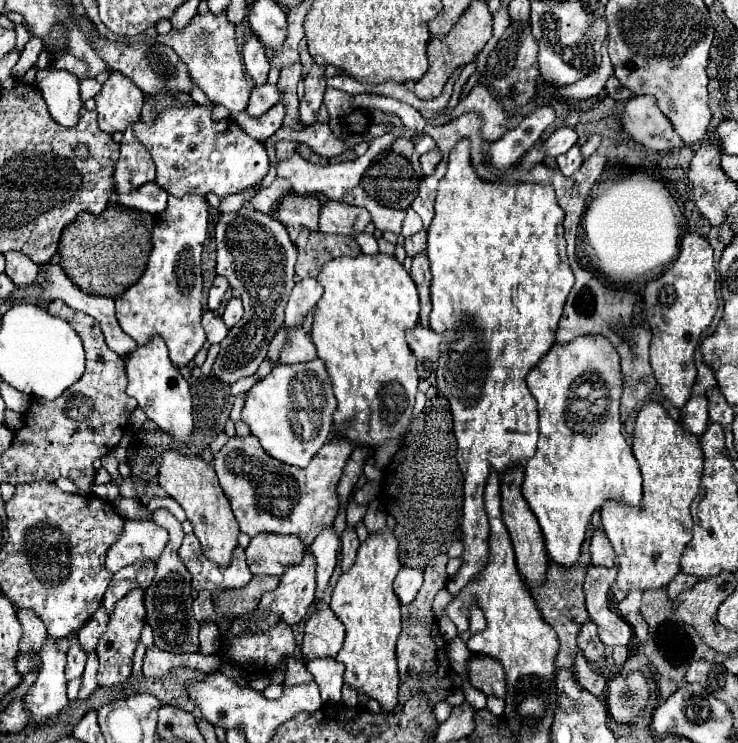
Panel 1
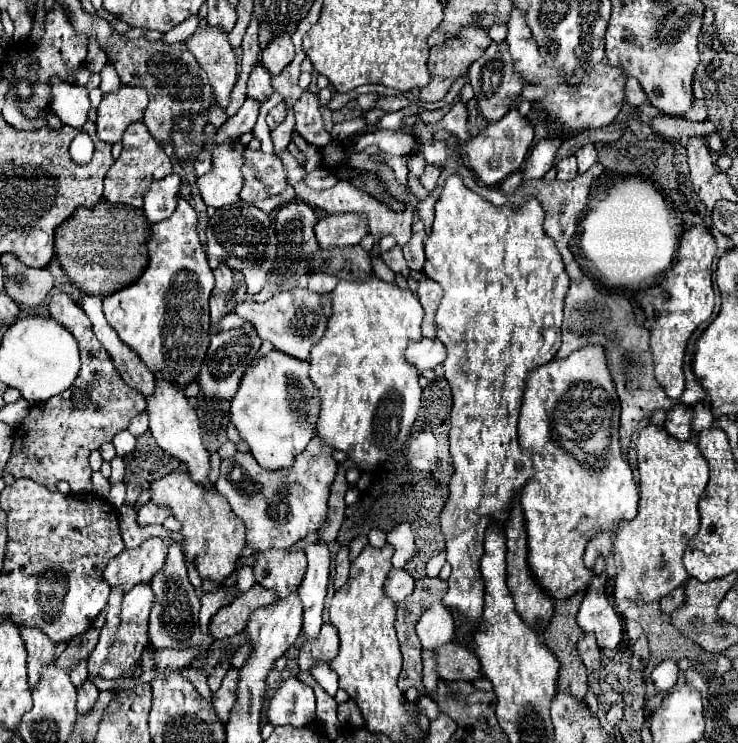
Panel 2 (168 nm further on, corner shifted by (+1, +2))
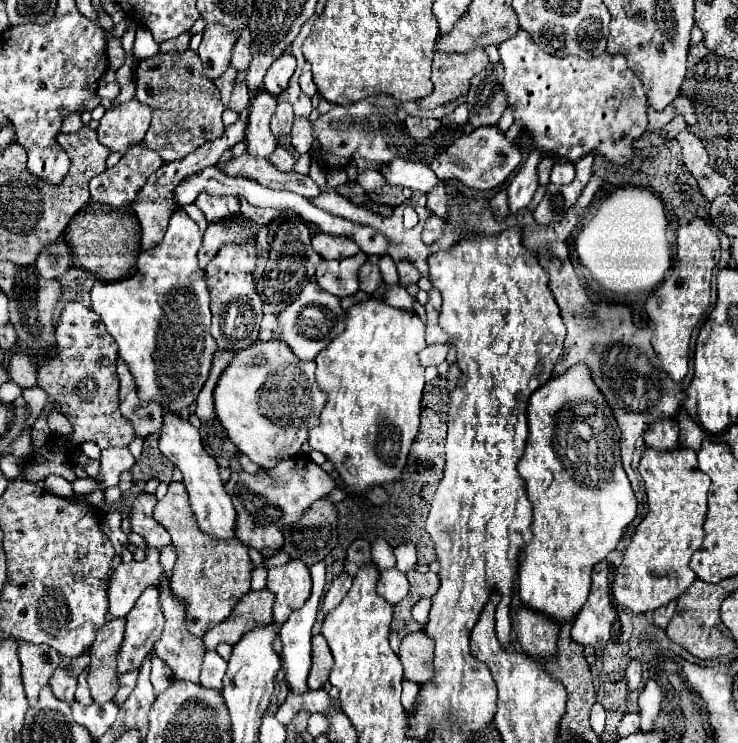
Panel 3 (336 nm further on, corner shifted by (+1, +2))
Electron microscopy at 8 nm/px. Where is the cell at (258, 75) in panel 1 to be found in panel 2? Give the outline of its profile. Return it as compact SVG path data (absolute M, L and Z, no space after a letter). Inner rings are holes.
M255 66L247 84L247 98L255 102L265 102L271 98L271 94L273 94L273 88L271 88L269 72L263 66Z

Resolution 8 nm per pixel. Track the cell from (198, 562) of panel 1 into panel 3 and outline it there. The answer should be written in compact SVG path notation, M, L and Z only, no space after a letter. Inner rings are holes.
M263 566L253 568L253 574L251 574L251 590L263 590L265 588L265 578L267 578L267 570Z

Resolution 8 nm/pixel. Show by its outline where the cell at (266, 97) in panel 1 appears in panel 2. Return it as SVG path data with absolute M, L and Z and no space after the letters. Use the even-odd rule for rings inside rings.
M245 100L245 104L239 108L239 112L235 116L227 118L227 122L217 130L215 142L223 144L229 138L239 138L239 136L251 132L257 122L257 116L259 116L259 102Z

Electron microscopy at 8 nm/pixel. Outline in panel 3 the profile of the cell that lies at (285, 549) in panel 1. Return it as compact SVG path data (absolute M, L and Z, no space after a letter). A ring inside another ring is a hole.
M289 560L283 566L267 570L267 588L275 594L273 620L285 622L291 610L303 606L311 594L311 576L305 562Z

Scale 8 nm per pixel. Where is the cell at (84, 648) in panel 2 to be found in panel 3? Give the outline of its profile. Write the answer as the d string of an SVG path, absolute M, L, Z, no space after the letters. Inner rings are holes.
M89 652L79 654L79 658L61 658L55 674L51 676L51 688L55 690L57 698L67 700L73 704L73 694L75 694L75 682L77 676L89 666Z

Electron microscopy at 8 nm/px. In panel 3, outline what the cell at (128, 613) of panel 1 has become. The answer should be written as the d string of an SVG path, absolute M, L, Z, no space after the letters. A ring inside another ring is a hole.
M155 586L147 588L139 596L139 602L135 602L135 606L131 608L131 612L127 614L125 620L127 620L125 640L121 644L119 658L117 658L119 674L125 674L125 672L141 666L145 656L153 650L159 630L163 628L159 592Z

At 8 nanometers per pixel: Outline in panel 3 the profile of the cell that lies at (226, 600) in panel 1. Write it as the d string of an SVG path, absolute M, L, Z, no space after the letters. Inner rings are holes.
M269 590L247 592L237 606L233 608L231 616L223 620L219 626L213 626L205 636L207 650L215 650L217 644L227 642L235 644L239 638L255 626L255 622L271 622L273 618L273 594Z

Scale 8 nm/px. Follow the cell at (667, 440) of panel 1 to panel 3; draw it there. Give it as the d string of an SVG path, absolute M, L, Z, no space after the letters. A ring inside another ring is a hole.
M647 448L639 462L639 474L645 482L649 512L635 528L635 534L623 552L623 562L615 568L613 582L615 602L627 606L635 614L669 604L697 578L689 568L689 560L703 542L703 522L711 486L709 476L697 466L697 454L689 448Z

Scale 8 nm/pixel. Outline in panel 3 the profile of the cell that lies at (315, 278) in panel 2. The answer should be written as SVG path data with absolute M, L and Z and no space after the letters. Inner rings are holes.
M359 252L355 256L339 260L323 260L317 266L317 284L335 296L351 296L359 290L357 268L367 260L367 254Z

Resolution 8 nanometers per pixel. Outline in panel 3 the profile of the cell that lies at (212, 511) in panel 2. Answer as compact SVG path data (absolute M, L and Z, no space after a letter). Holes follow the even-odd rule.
M171 482L169 492L155 506L155 518L171 534L171 542L177 552L177 562L171 576L171 590L175 596L187 602L187 628L193 636L203 638L209 628L223 622L233 606L251 588L253 564L247 556L247 546L237 540L215 540L201 532L195 514L189 506L189 496L183 482Z

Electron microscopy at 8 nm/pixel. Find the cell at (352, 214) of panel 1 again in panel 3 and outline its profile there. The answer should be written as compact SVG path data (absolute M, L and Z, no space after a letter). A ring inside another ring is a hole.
M319 232L313 236L313 248L319 252L321 258L333 260L333 258L349 258L359 252L359 246L345 236L333 236L327 232Z

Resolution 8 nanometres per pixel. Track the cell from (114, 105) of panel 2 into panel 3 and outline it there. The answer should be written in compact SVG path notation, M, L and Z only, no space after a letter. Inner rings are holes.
M137 98L123 102L105 110L105 116L99 120L99 142L111 152L125 154L133 142L141 142L153 110L147 104L141 104Z

